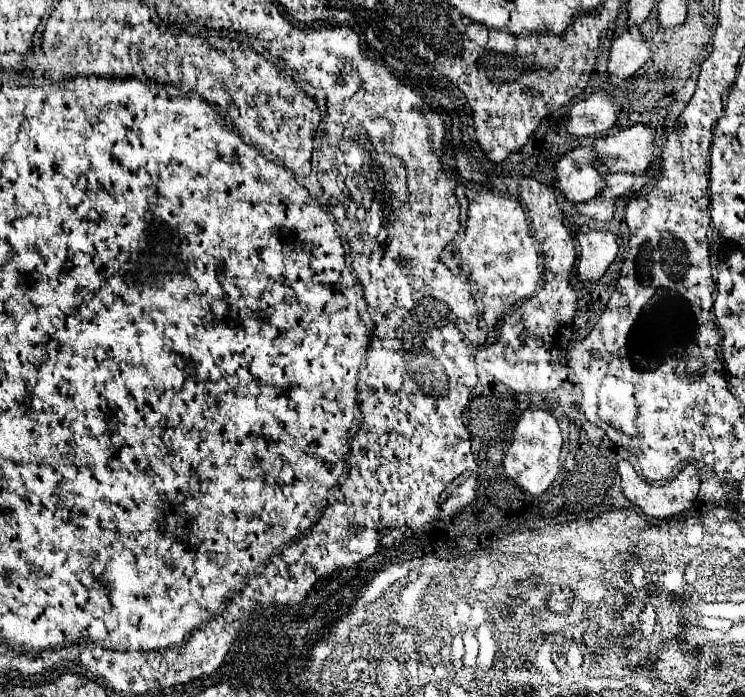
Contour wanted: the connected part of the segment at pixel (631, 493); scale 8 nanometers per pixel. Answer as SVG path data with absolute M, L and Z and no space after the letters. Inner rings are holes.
M620 461L618 463L618 473L622 477L622 491L624 491L624 495L634 505L638 505L646 515L657 519L670 518L684 512L686 505L692 503L692 497L696 497L698 487L700 487L698 473L678 473L670 481L654 481L654 483L652 481L644 481L642 477L638 477L638 473L634 471L634 467L628 461Z

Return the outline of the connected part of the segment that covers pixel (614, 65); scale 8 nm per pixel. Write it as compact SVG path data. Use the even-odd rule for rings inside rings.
M624 31L610 49L608 77L612 85L634 75L652 57L650 41L640 31Z

